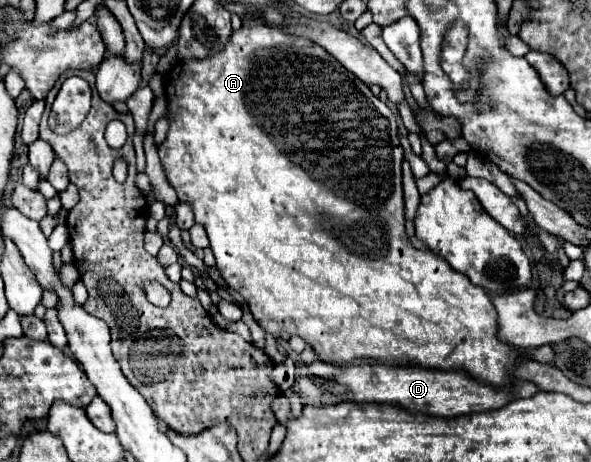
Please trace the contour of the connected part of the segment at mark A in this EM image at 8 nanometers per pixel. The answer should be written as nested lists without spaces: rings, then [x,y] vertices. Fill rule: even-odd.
[[[266,23],[246,25],[232,33],[230,43],[224,51],[202,59],[202,61],[178,61],[166,75],[166,97],[168,97],[168,119],[170,129],[166,141],[158,147],[160,161],[168,173],[170,185],[176,189],[180,201],[192,203],[196,223],[204,225],[210,247],[216,257],[216,267],[232,291],[238,291],[250,305],[250,311],[264,333],[280,337],[282,333],[302,337],[328,365],[344,367],[356,359],[372,359],[388,367],[420,365],[426,369],[442,371],[466,371],[480,383],[488,383],[496,389],[506,387],[512,379],[514,369],[526,361],[526,351],[506,345],[498,339],[498,313],[488,293],[470,283],[470,279],[434,255],[432,251],[420,251],[410,245],[404,231],[404,195],[402,195],[402,159],[404,151],[398,139],[398,125],[394,113],[372,95],[358,77],[350,75],[326,49],[294,37],[280,27]]]

